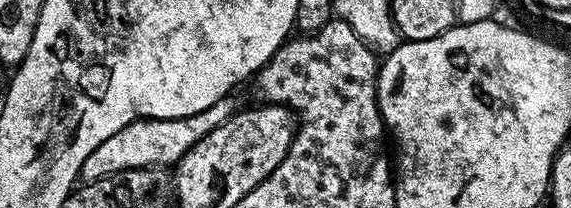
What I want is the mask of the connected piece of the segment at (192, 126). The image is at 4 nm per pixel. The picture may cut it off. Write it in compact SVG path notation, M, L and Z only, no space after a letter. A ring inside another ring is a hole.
M225 98L214 102L214 106L206 106L206 110L190 114L186 118L131 120L129 124L122 126L122 130L118 130L118 134L110 134L110 138L106 138L106 142L102 142L102 146L98 146L98 150L94 150L94 154L90 154L86 162L82 162L80 180L84 182L101 180L131 168L167 169L169 166L175 166L199 140L210 134L210 130L222 126L222 122L230 119L237 108L238 105L232 98Z

